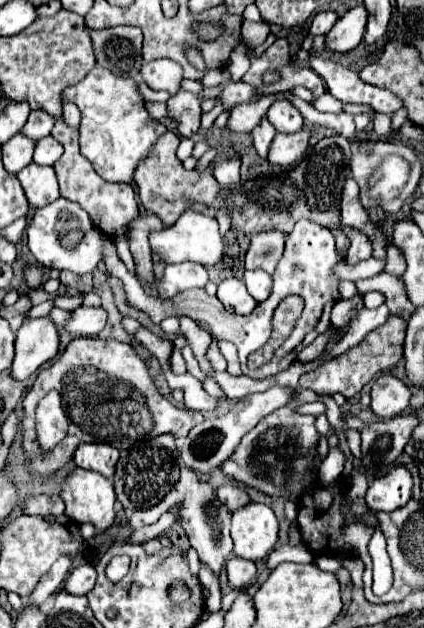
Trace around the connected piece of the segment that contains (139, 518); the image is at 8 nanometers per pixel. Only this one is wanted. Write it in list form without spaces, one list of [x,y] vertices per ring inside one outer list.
[[[182,467],[180,469],[180,479],[178,483],[182,483],[182,487],[174,485],[174,489],[170,491],[170,495],[166,495],[158,505],[150,507],[150,509],[140,509],[130,513],[128,521],[134,529],[142,527],[142,525],[152,525],[158,521],[158,517],[162,517],[166,511],[170,511],[172,507],[178,507],[178,519],[176,523],[186,531],[190,545],[198,551],[198,557],[202,559],[202,563],[214,573],[220,575],[222,567],[226,565],[228,557],[232,555],[232,537],[230,537],[230,511],[228,507],[218,499],[216,489],[208,483],[198,479],[196,471],[190,467]]]

